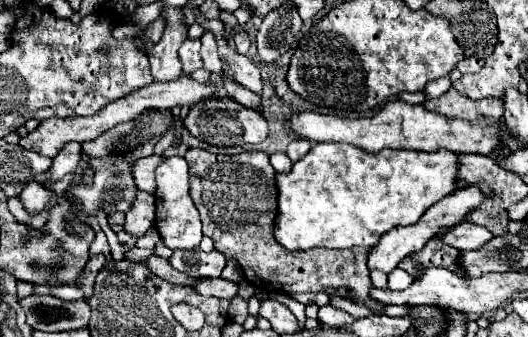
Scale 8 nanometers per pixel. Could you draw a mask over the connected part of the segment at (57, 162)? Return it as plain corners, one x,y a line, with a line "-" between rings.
70,142
66,144
54,158
52,158
52,164
46,172
42,172
40,176
36,176
36,180
40,184
46,184
46,182
58,182
62,180
66,174
72,174
78,164
80,164
80,154
82,154
82,146
80,142

